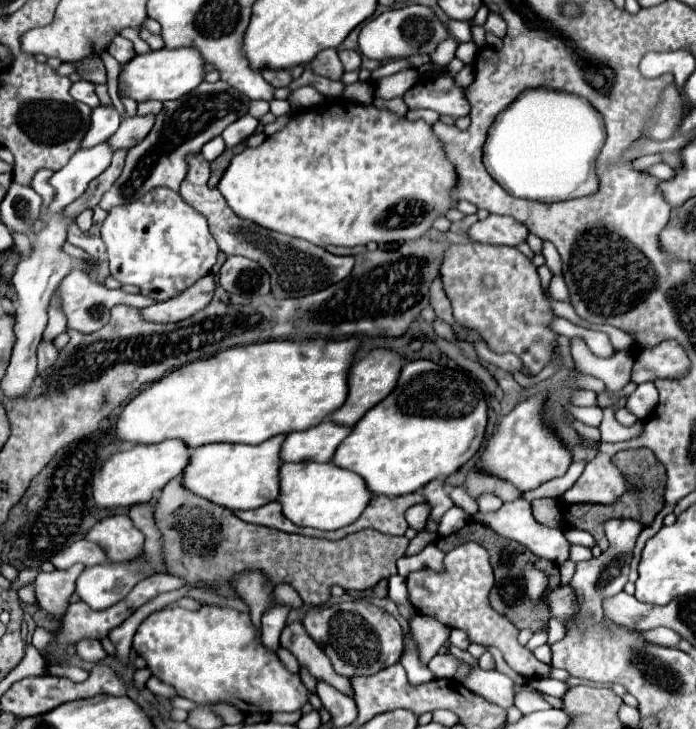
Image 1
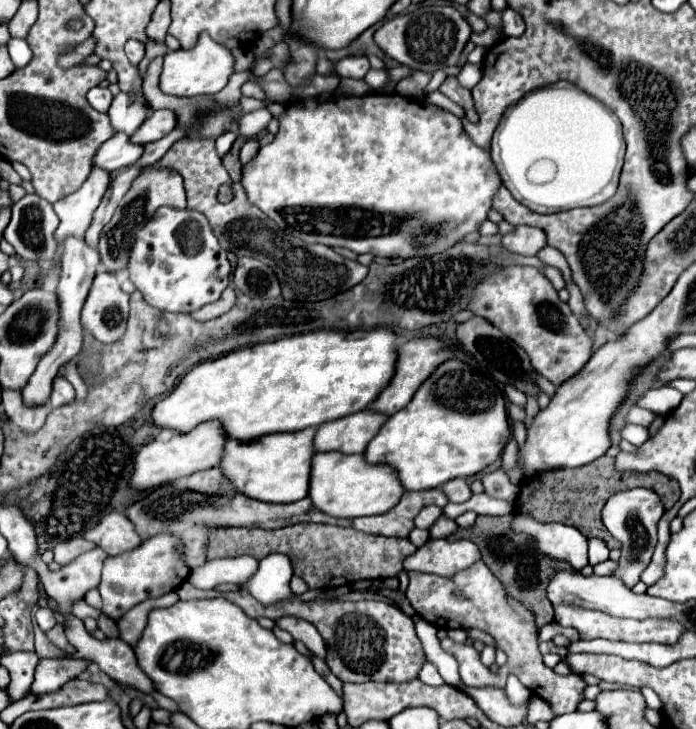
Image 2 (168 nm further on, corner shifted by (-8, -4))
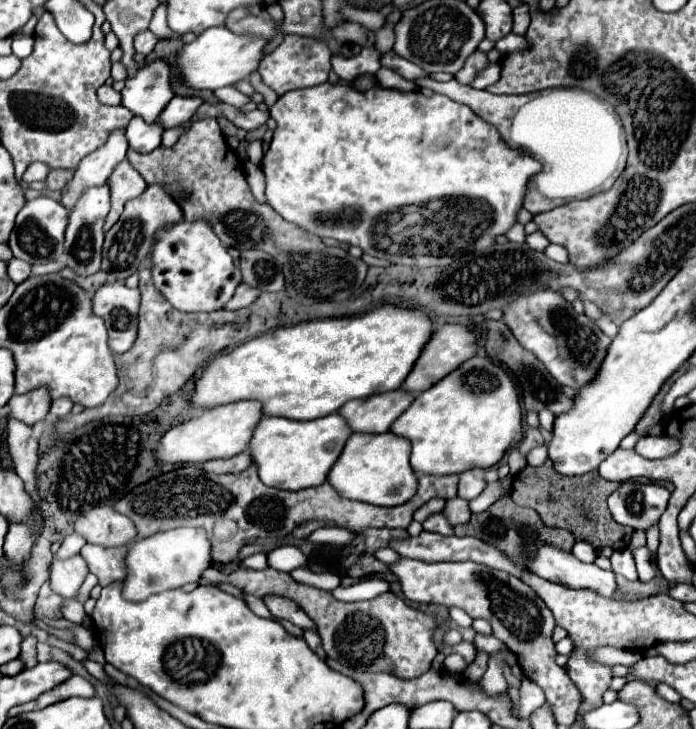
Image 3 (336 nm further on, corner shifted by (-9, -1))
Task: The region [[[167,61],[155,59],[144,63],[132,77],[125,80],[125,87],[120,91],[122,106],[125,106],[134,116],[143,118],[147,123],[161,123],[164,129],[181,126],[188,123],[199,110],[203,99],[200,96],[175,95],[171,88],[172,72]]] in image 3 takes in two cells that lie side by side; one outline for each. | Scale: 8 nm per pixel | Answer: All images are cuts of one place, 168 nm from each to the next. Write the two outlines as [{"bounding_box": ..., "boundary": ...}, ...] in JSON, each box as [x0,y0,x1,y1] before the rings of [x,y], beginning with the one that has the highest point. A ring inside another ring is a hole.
[{"bounding_box":[120,59,175,124],"boundary":[[[163,59],[142,64],[135,75],[125,80],[125,87],[120,91],[122,106],[149,124],[157,122],[163,109],[175,97],[169,67]]]},{"bounding_box":[157,95,203,130],"boundary":[[[175,95],[161,112],[157,122],[166,130],[181,126],[193,118],[202,103],[203,99],[200,96]]]}]

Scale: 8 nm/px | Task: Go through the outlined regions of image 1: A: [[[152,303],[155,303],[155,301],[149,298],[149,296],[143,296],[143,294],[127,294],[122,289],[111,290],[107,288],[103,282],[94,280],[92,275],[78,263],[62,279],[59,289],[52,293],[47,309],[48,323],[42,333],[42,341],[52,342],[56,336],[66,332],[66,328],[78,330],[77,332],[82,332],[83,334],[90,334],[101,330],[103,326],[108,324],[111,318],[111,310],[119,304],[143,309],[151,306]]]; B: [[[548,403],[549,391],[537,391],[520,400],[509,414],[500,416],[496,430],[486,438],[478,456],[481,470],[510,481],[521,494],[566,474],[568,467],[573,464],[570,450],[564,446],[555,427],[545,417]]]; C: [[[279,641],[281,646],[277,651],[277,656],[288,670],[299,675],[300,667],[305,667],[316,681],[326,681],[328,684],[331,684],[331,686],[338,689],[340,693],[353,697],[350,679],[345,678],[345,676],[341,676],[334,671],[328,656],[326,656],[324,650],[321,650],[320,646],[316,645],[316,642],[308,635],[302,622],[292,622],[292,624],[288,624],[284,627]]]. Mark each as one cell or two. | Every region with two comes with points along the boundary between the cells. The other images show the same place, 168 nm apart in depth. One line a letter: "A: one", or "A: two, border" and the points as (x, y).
A: two, border (59, 289), (60, 309), (66, 319), (67, 327)
B: one
C: two, border (281, 646), (285, 647), (301, 665)

